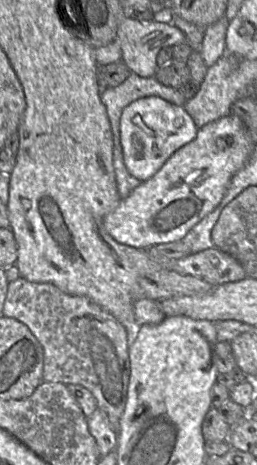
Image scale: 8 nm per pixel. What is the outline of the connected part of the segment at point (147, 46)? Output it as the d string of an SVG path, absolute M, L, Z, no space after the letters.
M125 17L116 41L121 48L121 61L129 70L141 77L152 77L158 68L156 57L160 49L185 42L186 38L174 24Z

